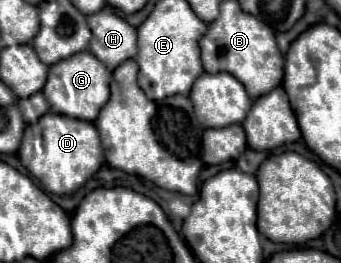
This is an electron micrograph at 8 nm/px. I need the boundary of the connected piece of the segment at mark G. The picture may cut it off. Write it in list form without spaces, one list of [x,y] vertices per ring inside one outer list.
[[[81,51],[49,67],[49,77],[43,87],[43,95],[53,113],[95,121],[101,107],[109,101],[109,83],[111,83],[111,71],[93,53]]]

